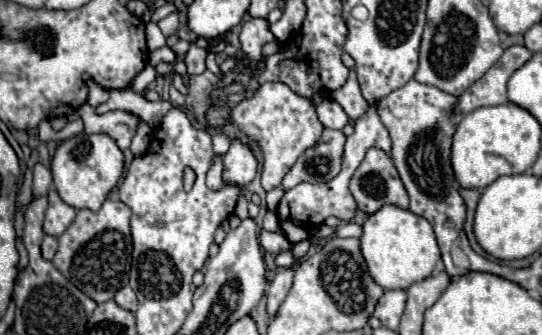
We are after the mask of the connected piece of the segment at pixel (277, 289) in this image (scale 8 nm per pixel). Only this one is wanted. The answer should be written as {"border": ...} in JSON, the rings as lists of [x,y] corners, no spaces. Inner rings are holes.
{"border":[[[284,269],[280,273],[274,275],[270,287],[268,287],[268,293],[266,293],[266,299],[268,299],[268,313],[270,317],[276,315],[280,303],[284,301],[284,297],[288,295],[290,287],[292,287],[292,277],[294,277],[294,269]]]}

